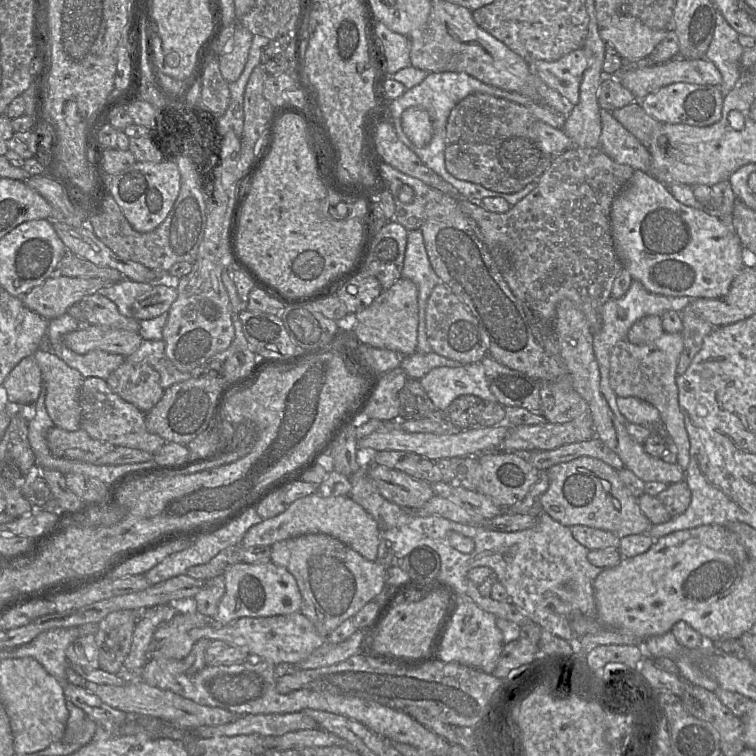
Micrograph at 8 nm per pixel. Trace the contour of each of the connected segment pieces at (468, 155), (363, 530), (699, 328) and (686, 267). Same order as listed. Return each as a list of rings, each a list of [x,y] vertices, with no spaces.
[[[473,93],[468,95],[455,105],[447,120],[445,137],[446,170],[457,179],[479,184],[494,192],[513,194],[522,190],[529,183],[533,182],[534,180],[538,180],[540,176],[549,168],[554,158],[550,153],[544,150],[541,142],[537,138],[537,135],[534,133],[534,124],[536,121],[538,120],[526,107],[516,102],[484,93]]]
[[[314,493],[300,498],[286,507],[281,514],[252,526],[241,541],[242,548],[272,546],[274,543],[306,534],[326,534],[360,554],[375,561],[379,546],[379,532],[375,520],[349,495],[322,497]]]
[[[691,304],[679,313],[683,323],[680,333],[683,338],[683,350],[678,360],[677,374],[682,375],[701,349],[704,338],[714,330],[715,326],[696,315],[691,310]]]
[[[641,170],[634,171],[630,181],[613,200],[610,212],[610,223],[615,250],[623,264],[623,267],[629,271],[633,280],[641,282],[649,292],[654,294],[673,297],[686,296],[693,299],[722,298],[727,295],[732,281],[741,272],[741,270],[745,266],[755,265],[755,261],[753,261],[751,255],[746,252],[746,249],[741,243],[735,229],[732,230],[727,227],[712,210],[708,210],[706,208],[693,208],[680,203],[671,194],[666,184],[661,183],[651,174],[645,173]]]

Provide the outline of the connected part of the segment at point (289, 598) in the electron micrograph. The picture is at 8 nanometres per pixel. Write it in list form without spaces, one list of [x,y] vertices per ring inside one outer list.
[[[239,562],[223,573],[225,593],[221,598],[213,622],[228,625],[242,617],[271,617],[299,612],[302,596],[296,579],[287,569],[273,564],[247,564]]]

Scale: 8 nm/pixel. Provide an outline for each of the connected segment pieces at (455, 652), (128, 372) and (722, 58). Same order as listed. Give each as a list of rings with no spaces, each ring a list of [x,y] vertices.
[[[460,597],[443,636],[439,657],[446,663],[459,663],[492,674],[503,648],[503,635],[496,625],[496,616],[481,609],[468,597]]]
[[[124,361],[109,375],[106,382],[122,399],[145,414],[160,401],[164,392],[159,373],[145,363]]]
[[[716,9],[716,26],[705,58],[720,71],[722,82],[719,88],[724,96],[742,82],[740,58],[744,48],[740,45],[738,38],[739,33],[727,23],[722,13]]]

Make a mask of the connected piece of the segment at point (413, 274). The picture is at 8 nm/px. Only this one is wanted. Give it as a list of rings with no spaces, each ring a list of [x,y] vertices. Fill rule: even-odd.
[[[420,229],[407,232],[401,275],[416,284],[418,288],[418,308],[425,310],[430,293],[442,281],[430,265]]]

